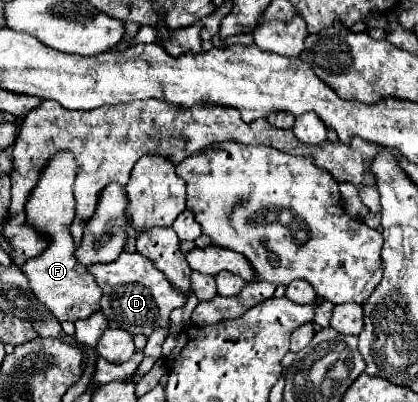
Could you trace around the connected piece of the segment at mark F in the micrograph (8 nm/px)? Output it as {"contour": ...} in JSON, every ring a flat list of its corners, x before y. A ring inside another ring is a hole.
{"contour":[[56,152,52,160,48,160,46,168,40,170,40,180,36,182,36,188,28,194,26,200,26,224,46,236,48,246,42,252,42,256,34,256,32,260,26,260,26,264,20,268,28,282,32,292,42,300,52,314,64,322,76,322,82,318,92,316,100,310,100,286,96,284,96,278,88,274,86,266,80,264,74,256,74,240,70,234,70,224,74,220,74,176,76,176,76,160,68,152]]}

